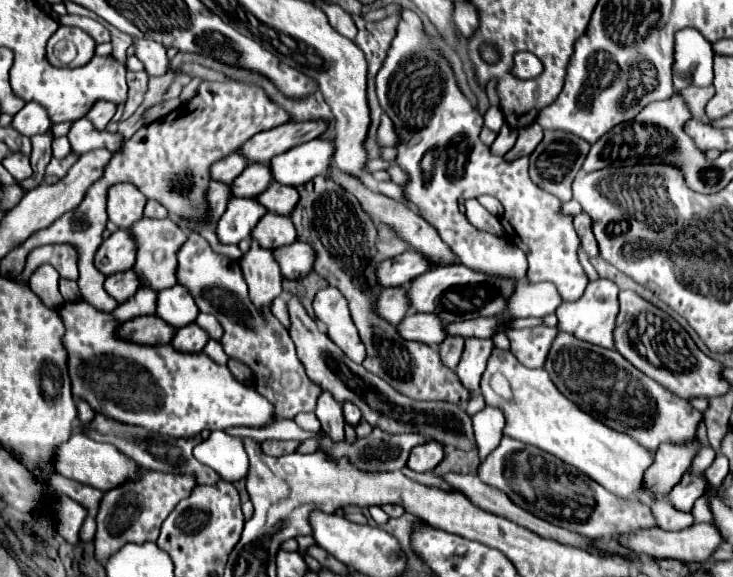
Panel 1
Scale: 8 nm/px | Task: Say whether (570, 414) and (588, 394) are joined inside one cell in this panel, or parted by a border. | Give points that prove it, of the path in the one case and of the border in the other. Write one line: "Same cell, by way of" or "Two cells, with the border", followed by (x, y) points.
Two cells, with the border (563, 393), (568, 399), (570, 399), (570, 401), (573, 401), (578, 407), (580, 407), (582, 411), (588, 412), (588, 415), (591, 415), (594, 418)

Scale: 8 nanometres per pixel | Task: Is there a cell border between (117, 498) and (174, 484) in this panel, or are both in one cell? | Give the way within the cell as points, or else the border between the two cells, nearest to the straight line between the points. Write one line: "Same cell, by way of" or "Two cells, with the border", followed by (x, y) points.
Same cell, by way of (148, 502)

